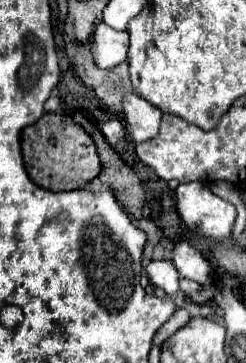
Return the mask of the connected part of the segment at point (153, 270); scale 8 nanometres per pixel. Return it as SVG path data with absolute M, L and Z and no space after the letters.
M158 260L150 262L148 268L148 278L156 288L162 288L166 294L176 294L178 292L178 272L170 260Z

